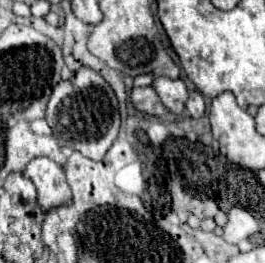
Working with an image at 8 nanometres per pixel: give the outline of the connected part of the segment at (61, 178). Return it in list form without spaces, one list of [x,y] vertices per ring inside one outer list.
[[[35,158],[27,164],[23,174],[33,180],[39,194],[39,204],[45,210],[71,202],[71,190],[67,186],[65,172],[55,160]]]

